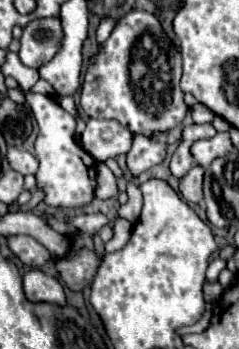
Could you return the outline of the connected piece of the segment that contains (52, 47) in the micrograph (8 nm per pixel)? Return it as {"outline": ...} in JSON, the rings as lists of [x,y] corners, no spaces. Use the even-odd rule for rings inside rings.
{"outline":[[[60,18],[32,20],[20,38],[20,62],[30,68],[40,68],[58,52],[62,40]]]}

